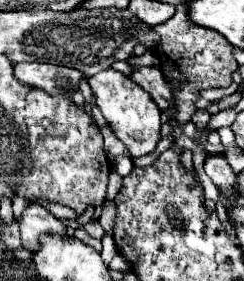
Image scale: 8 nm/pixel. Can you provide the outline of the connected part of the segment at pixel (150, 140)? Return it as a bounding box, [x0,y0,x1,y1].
[88,68,162,158]

